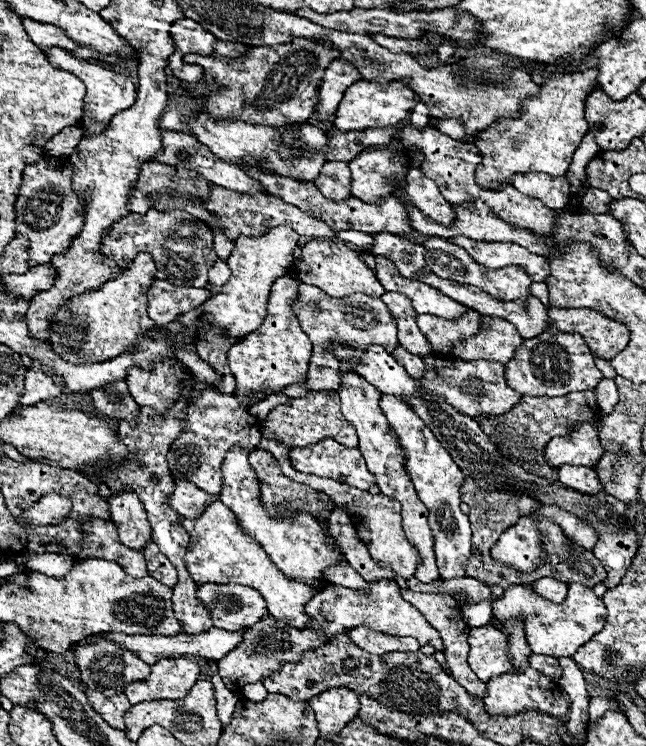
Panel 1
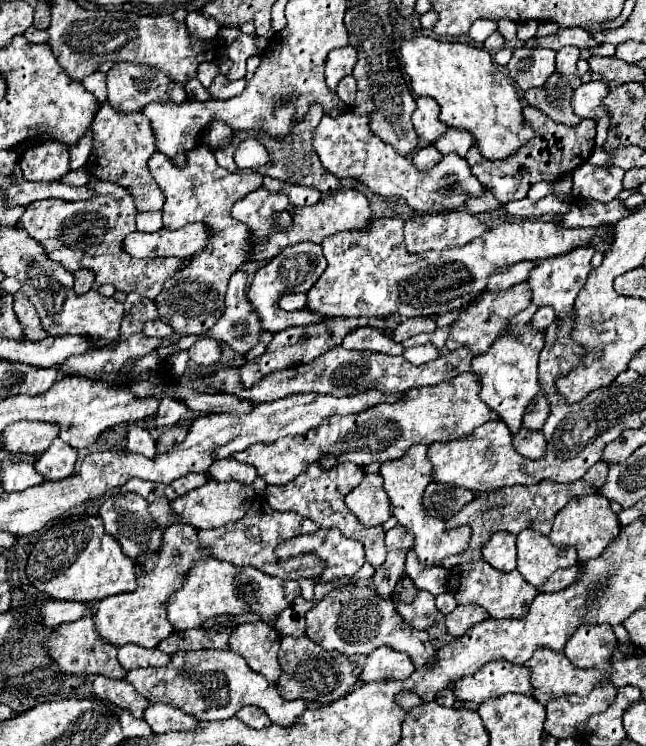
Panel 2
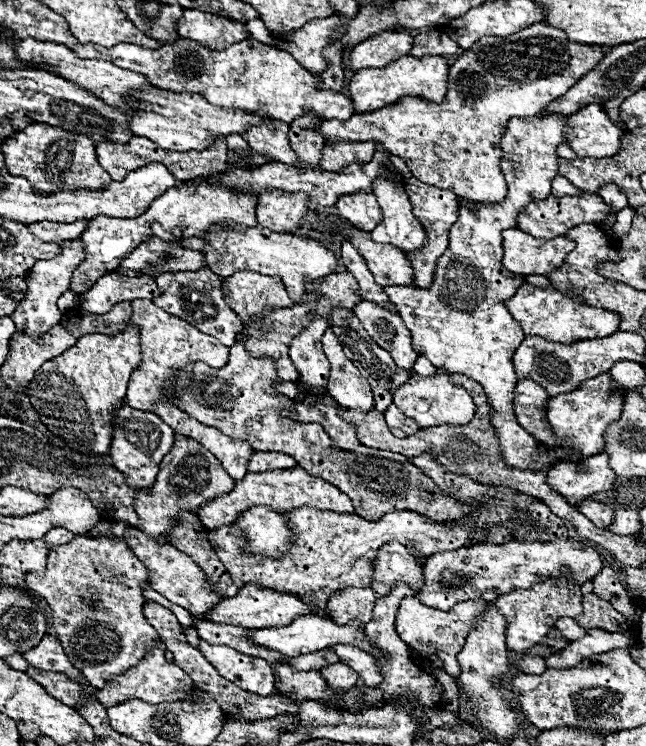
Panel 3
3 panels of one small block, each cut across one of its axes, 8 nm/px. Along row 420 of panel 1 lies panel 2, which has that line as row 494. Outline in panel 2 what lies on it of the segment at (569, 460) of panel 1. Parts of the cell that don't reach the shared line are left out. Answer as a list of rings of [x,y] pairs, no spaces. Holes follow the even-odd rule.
[[[588,494],[572,498],[554,518],[554,526],[550,532],[550,540],[554,544],[574,544],[578,550],[578,560],[586,562],[590,558],[598,558],[602,550],[608,546],[608,542],[618,534],[620,524],[616,514],[610,510],[610,502],[602,498],[600,494]]]

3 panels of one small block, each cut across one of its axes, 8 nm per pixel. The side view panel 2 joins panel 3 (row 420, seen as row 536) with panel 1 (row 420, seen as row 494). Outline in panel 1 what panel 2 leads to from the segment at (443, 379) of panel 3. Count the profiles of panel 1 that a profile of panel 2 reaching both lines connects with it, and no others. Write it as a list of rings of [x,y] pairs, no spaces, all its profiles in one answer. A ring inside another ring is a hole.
[[[382,394],[380,408],[386,414],[388,424],[392,426],[400,444],[404,446],[408,476],[412,478],[420,500],[430,512],[428,518],[430,518],[430,528],[434,532],[434,552],[436,552],[440,578],[442,580],[464,578],[466,576],[464,566],[466,560],[470,558],[470,544],[472,544],[468,516],[460,512],[460,486],[464,484],[464,474],[454,464],[450,454],[442,448],[442,444],[434,438],[434,434],[428,432],[428,426],[422,422],[422,418],[416,416],[414,410],[404,400],[392,394]]]

